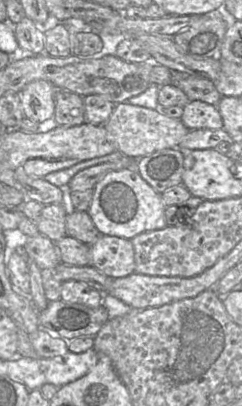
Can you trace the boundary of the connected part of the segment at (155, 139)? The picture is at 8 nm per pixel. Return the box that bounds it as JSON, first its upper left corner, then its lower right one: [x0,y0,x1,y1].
[103,102,189,160]

